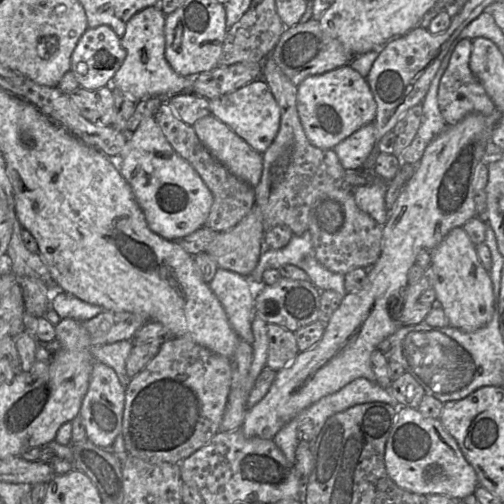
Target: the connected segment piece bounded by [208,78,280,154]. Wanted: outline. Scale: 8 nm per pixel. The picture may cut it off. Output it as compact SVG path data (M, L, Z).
M259 78L234 92L208 100L210 114L230 127L253 150L263 154L275 139L280 125L280 110L267 85Z

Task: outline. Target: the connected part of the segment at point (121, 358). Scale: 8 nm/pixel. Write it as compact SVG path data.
M132 339L117 341L112 344L92 347L91 355L95 361L110 366L115 371L121 384L127 386L131 378L127 376L125 366L133 346Z

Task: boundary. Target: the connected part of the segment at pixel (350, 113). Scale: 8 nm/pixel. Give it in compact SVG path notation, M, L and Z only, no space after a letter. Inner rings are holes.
M350 65L308 76L297 86L297 112L305 135L320 149L333 149L362 126L373 123L376 108L366 79Z

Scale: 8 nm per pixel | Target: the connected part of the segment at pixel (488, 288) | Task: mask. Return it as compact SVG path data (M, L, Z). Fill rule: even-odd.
M463 226L452 229L445 238L430 251L434 271L436 305L440 306L449 326L464 332L473 332L484 327L493 316L493 284L490 273L481 264L476 246Z

